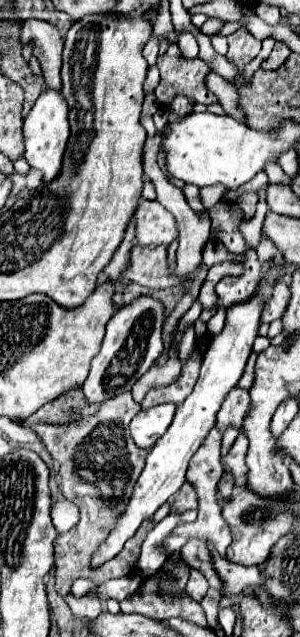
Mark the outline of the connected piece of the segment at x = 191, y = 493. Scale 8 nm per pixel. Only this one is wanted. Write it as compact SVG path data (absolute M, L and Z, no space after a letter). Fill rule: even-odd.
M185 481L173 499L173 509L181 513L185 509L195 509L195 507L197 507L197 491L193 485L189 485L189 481Z

